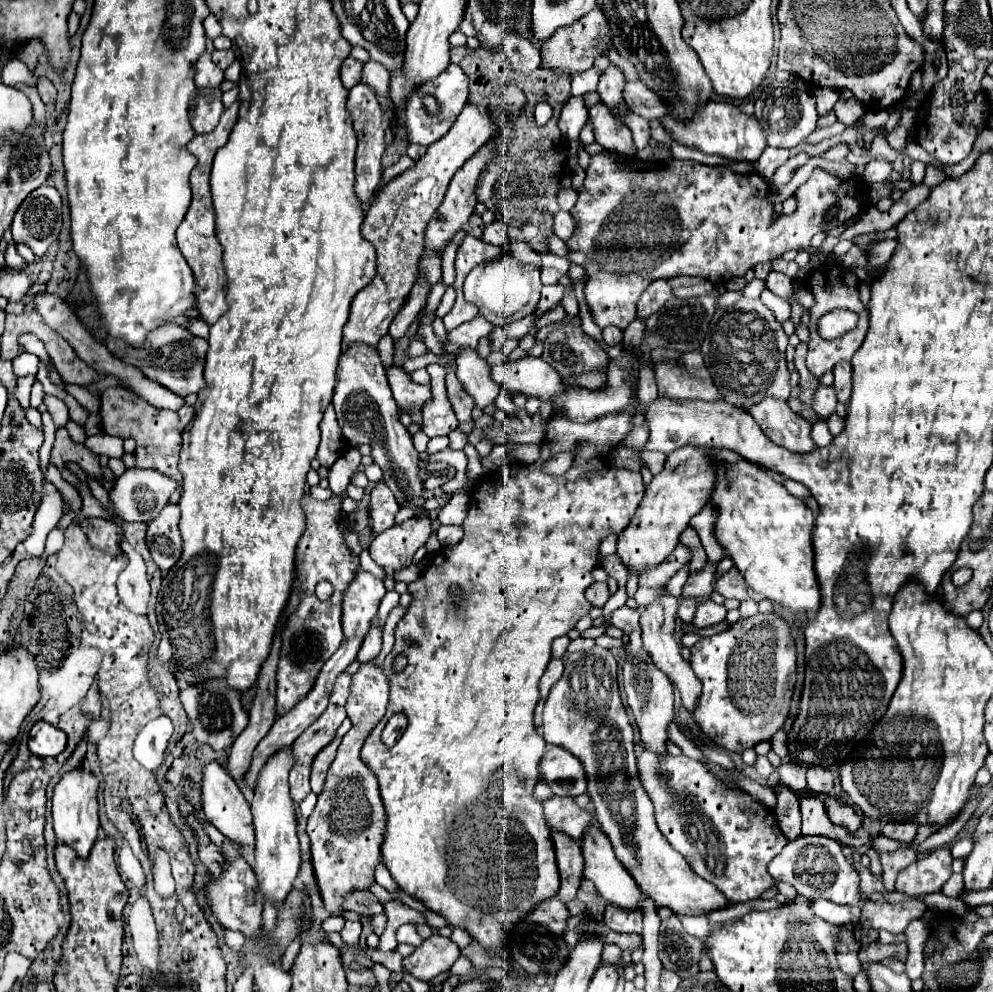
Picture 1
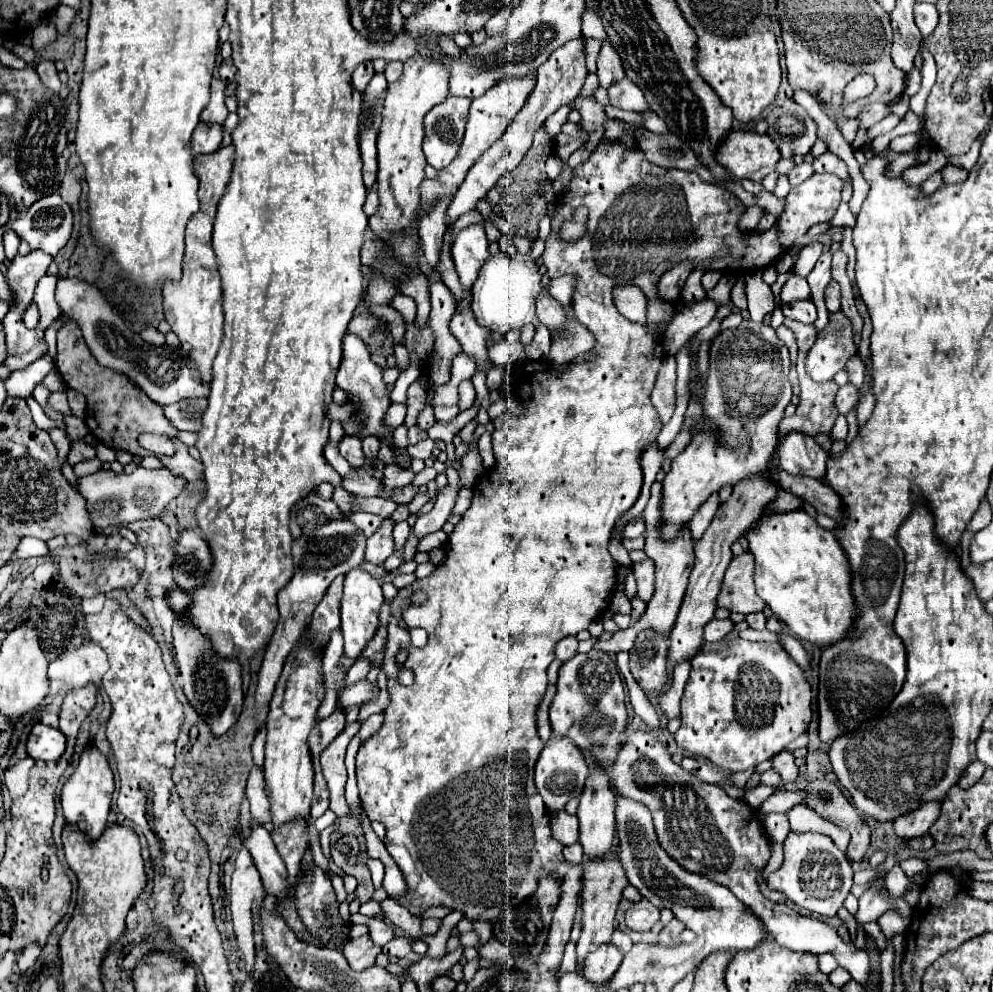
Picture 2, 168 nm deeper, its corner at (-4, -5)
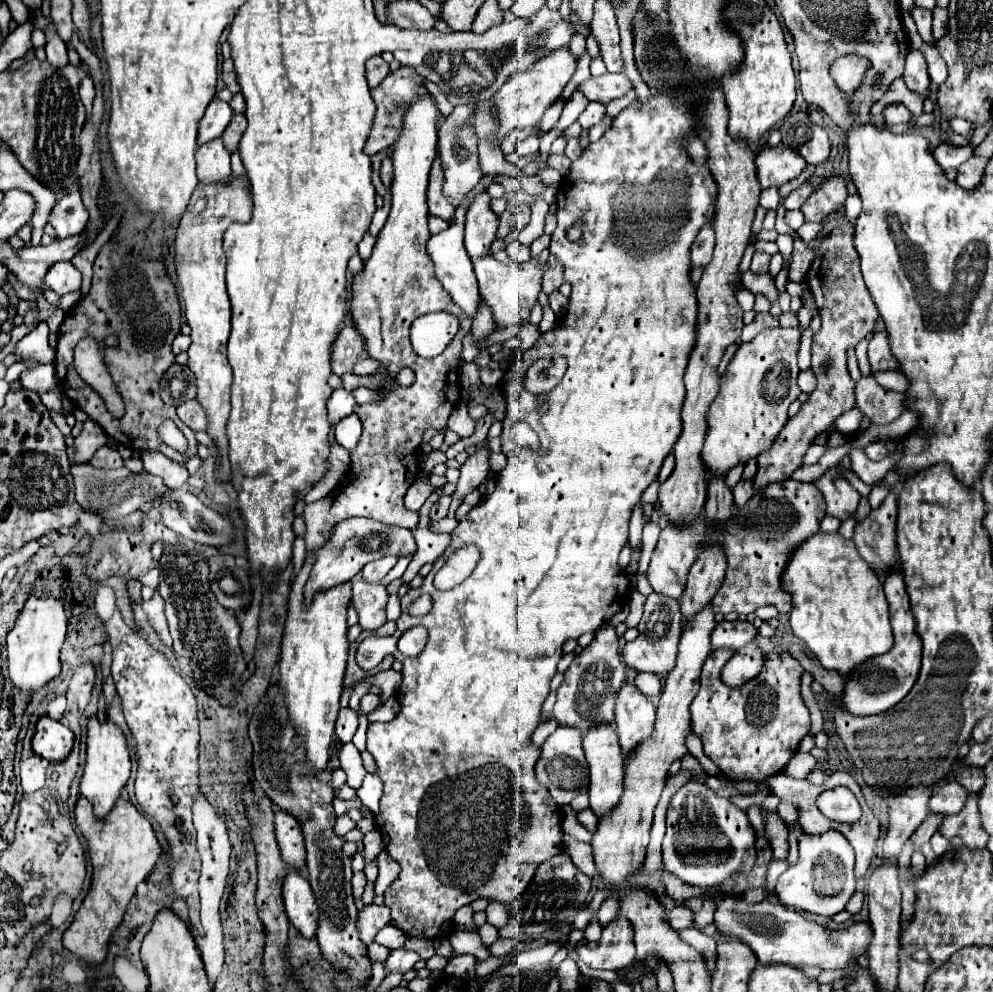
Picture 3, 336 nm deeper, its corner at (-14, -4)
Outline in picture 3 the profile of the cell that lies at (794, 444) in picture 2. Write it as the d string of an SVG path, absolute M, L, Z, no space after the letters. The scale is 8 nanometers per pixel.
M835 467L825 471L813 483L825 497L827 515L833 515L833 517L839 517L841 521L845 521L855 513L861 495L851 487L851 483Z

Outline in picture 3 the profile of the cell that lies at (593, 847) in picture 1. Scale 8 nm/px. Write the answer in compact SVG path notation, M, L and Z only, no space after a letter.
M603 725L597 729L591 729L585 737L583 737L583 749L585 749L585 757L589 763L589 809L601 819L603 815L607 815L609 811L615 809L615 803L619 803L621 793L623 793L623 779L625 779L625 767L623 767L623 755L621 755L621 747L619 747L619 737L615 733L613 725Z

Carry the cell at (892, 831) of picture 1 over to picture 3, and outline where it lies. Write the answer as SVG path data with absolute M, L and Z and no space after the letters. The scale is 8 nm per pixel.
M951 779L935 789L929 801L929 813L943 817L957 815L963 809L965 799L967 799L967 791L955 779Z

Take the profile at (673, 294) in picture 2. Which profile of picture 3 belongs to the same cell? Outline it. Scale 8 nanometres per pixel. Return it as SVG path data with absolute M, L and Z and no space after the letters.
M707 223L701 227L699 235L695 237L693 245L691 245L691 267L705 267L711 261L713 255L713 243L715 243L715 235L713 235L713 227Z

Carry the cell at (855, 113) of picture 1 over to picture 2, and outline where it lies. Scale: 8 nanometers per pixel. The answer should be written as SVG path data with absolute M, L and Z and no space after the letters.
M873 102L869 104L861 114L859 114L859 120L861 120L861 126L863 128L871 128L873 124L877 124L879 120L883 120L885 116L891 114L891 108L887 104L881 104L881 102Z

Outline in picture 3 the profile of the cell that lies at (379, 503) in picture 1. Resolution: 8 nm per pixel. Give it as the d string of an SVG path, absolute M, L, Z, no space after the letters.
M387 555L387 557L381 557L381 559L377 559L375 563L367 563L363 569L361 569L361 575L363 575L363 579L367 579L367 581L381 581L393 567L395 567L395 563L397 563L397 555Z

